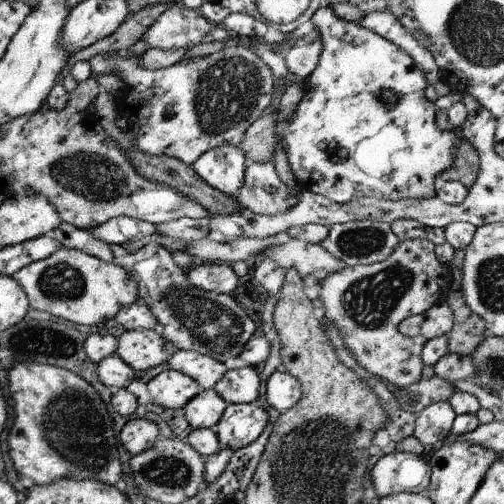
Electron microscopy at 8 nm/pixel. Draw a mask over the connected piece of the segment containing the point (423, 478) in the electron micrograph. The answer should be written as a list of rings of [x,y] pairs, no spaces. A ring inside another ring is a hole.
[[[391,451],[373,464],[369,483],[382,498],[398,493],[426,493],[430,467],[424,458],[414,453]]]

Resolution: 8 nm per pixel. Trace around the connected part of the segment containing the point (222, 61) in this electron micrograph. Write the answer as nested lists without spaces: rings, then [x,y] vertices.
[[[246,42],[237,46],[226,46],[219,52],[198,59],[184,60],[167,68],[148,70],[140,68],[140,57],[134,56],[123,60],[118,53],[112,55],[96,55],[88,62],[94,75],[115,74],[114,69],[120,70],[118,76],[124,82],[124,90],[116,96],[116,110],[120,116],[128,119],[128,128],[133,134],[135,145],[148,156],[165,154],[192,166],[206,151],[218,148],[220,145],[239,144],[244,140],[248,130],[264,114],[274,94],[274,74],[258,58]]]

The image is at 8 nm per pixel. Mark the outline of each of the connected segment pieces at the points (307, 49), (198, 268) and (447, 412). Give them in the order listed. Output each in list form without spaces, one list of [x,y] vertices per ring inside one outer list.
[[[321,41],[311,44],[299,43],[284,53],[285,63],[293,75],[306,81],[319,61]]]
[[[198,261],[188,270],[190,282],[205,291],[234,294],[238,286],[238,276],[228,263],[206,263]]]
[[[448,401],[433,402],[417,414],[413,435],[424,446],[442,442],[451,434],[456,417],[457,414]]]

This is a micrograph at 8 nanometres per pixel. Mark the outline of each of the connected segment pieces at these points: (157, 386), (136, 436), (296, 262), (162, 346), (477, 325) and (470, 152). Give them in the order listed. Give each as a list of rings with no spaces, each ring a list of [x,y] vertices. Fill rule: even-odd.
[[[172,369],[151,378],[147,388],[152,395],[152,406],[164,409],[182,409],[202,392],[201,385],[193,377]]]
[[[145,419],[128,420],[121,428],[119,441],[132,455],[140,455],[157,442],[158,426]]]
[[[290,237],[284,244],[273,245],[261,252],[258,259],[272,259],[283,269],[294,269],[303,277],[328,274],[343,269],[345,264],[320,244],[307,243]]]
[[[132,329],[117,338],[115,354],[140,374],[167,362],[176,350],[160,329]]]
[[[452,290],[446,303],[454,315],[452,330],[446,335],[447,353],[471,357],[484,338],[485,322],[480,315],[470,310],[460,291]]]
[[[459,136],[457,160],[454,166],[444,171],[436,180],[439,189],[446,181],[460,181],[467,189],[476,183],[480,174],[481,159],[477,150],[466,139]]]

